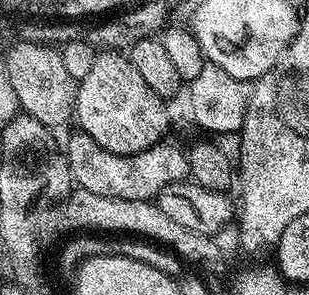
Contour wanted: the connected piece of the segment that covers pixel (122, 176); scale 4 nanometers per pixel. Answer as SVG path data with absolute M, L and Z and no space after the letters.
M73 131L66 141L66 156L70 175L79 188L94 191L94 195L113 197L114 199L142 199L150 201L159 198L166 187L179 181L189 180L188 155L182 148L171 145L165 139L160 144L134 155L114 155L106 147L98 147L90 135Z

